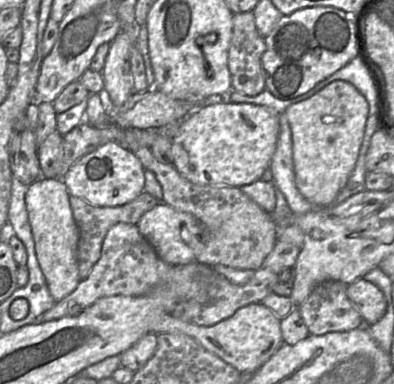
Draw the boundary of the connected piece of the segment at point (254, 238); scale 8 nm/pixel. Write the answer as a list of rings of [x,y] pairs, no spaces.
[[[140,145],[128,149],[152,171],[162,187],[162,202],[174,209],[193,215],[206,231],[202,251],[196,261],[209,265],[224,265],[256,271],[278,240],[278,227],[271,215],[244,194],[239,187],[198,185],[184,178],[173,165],[158,161],[150,147]]]

